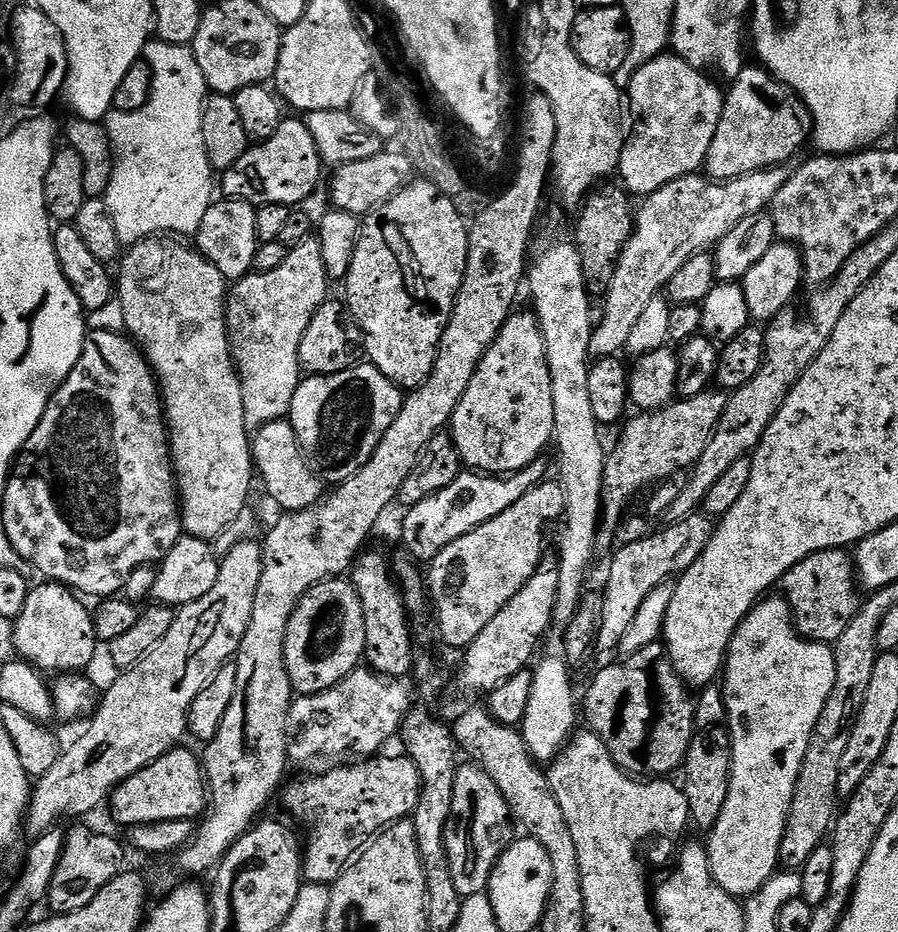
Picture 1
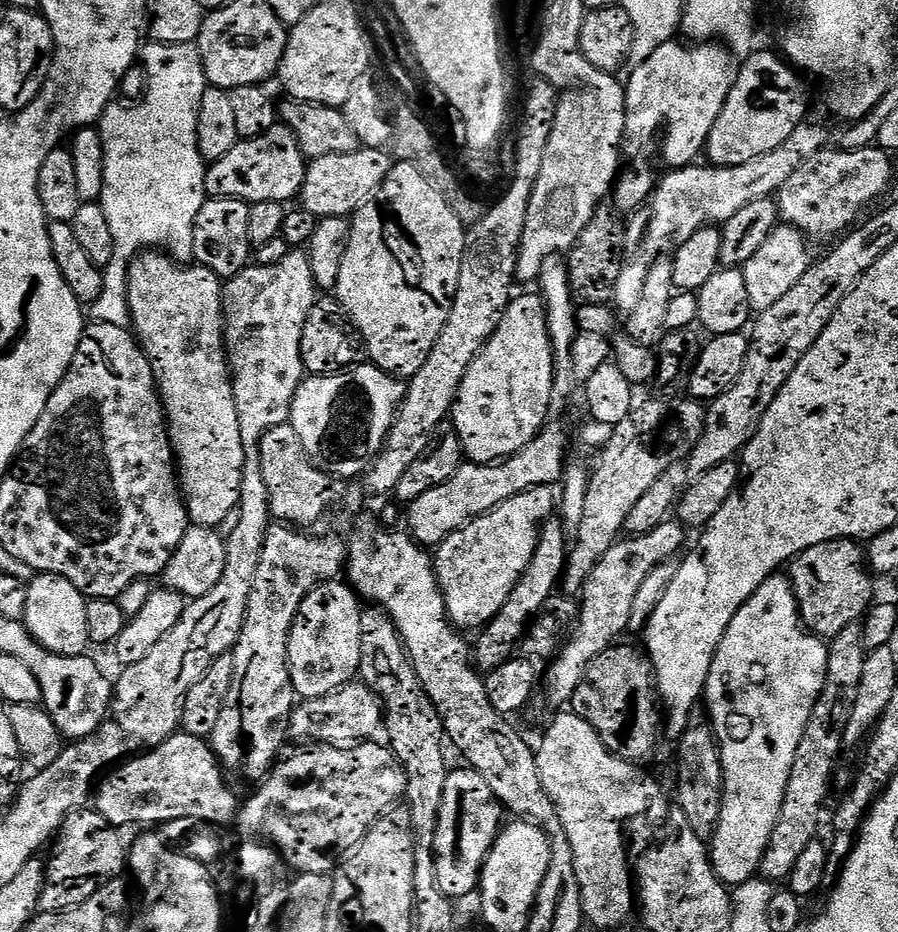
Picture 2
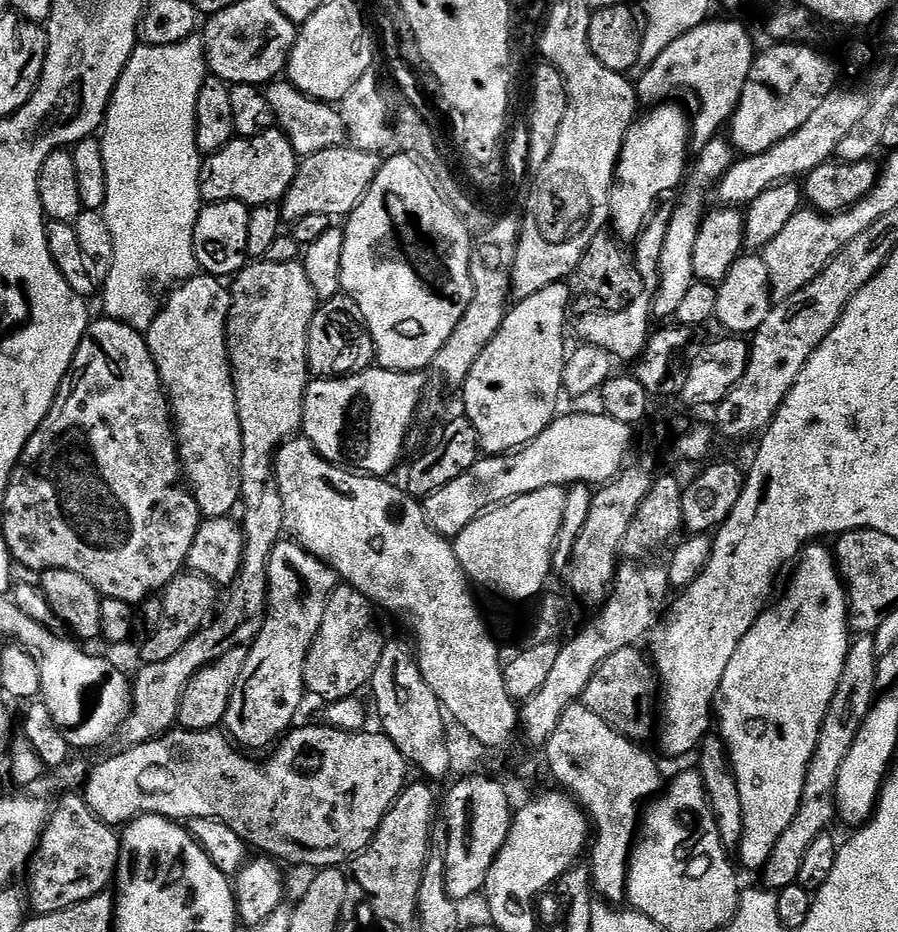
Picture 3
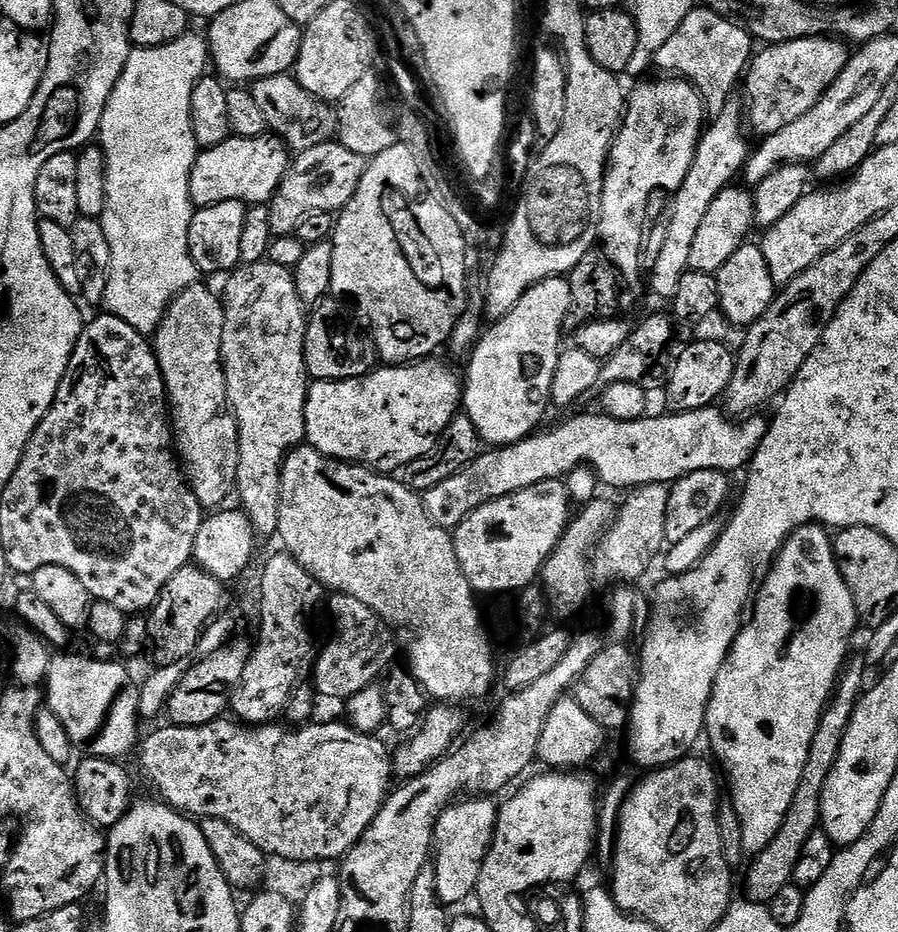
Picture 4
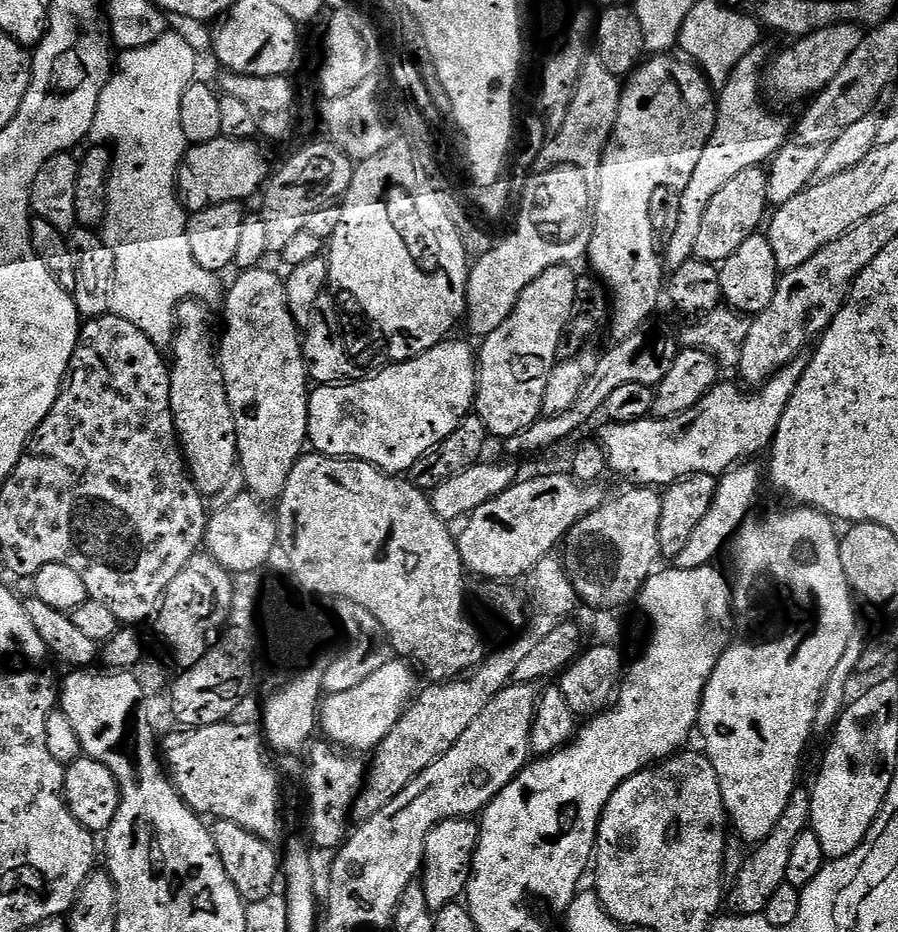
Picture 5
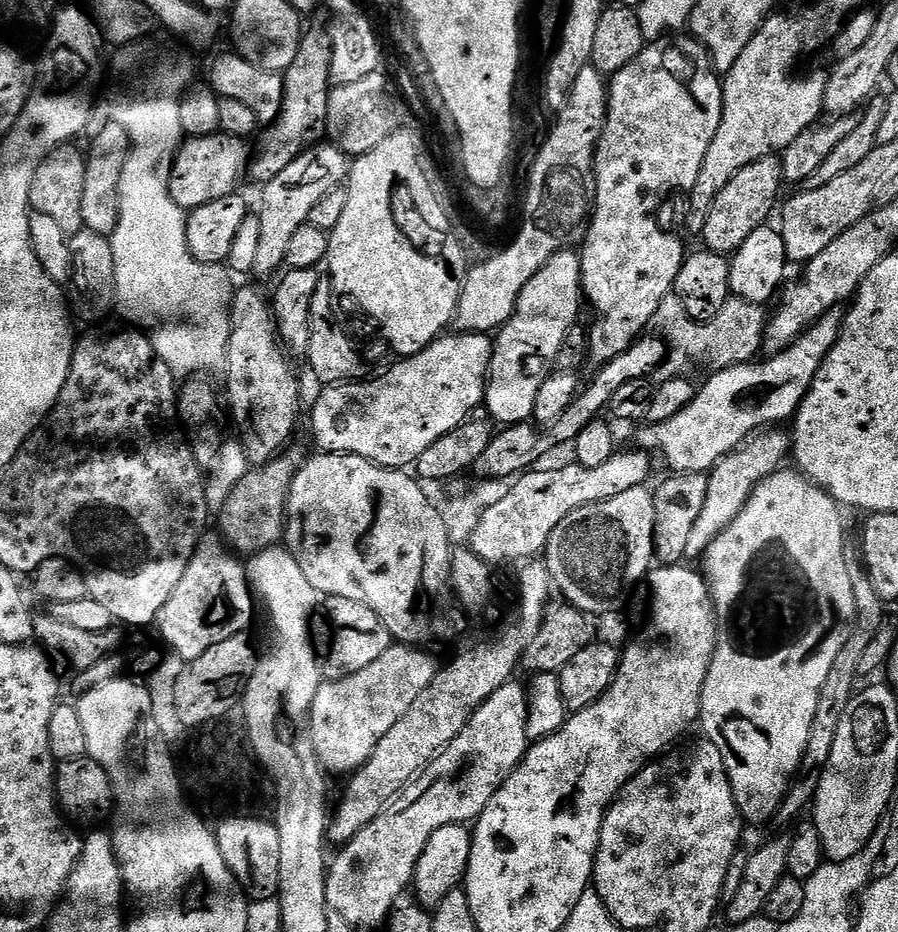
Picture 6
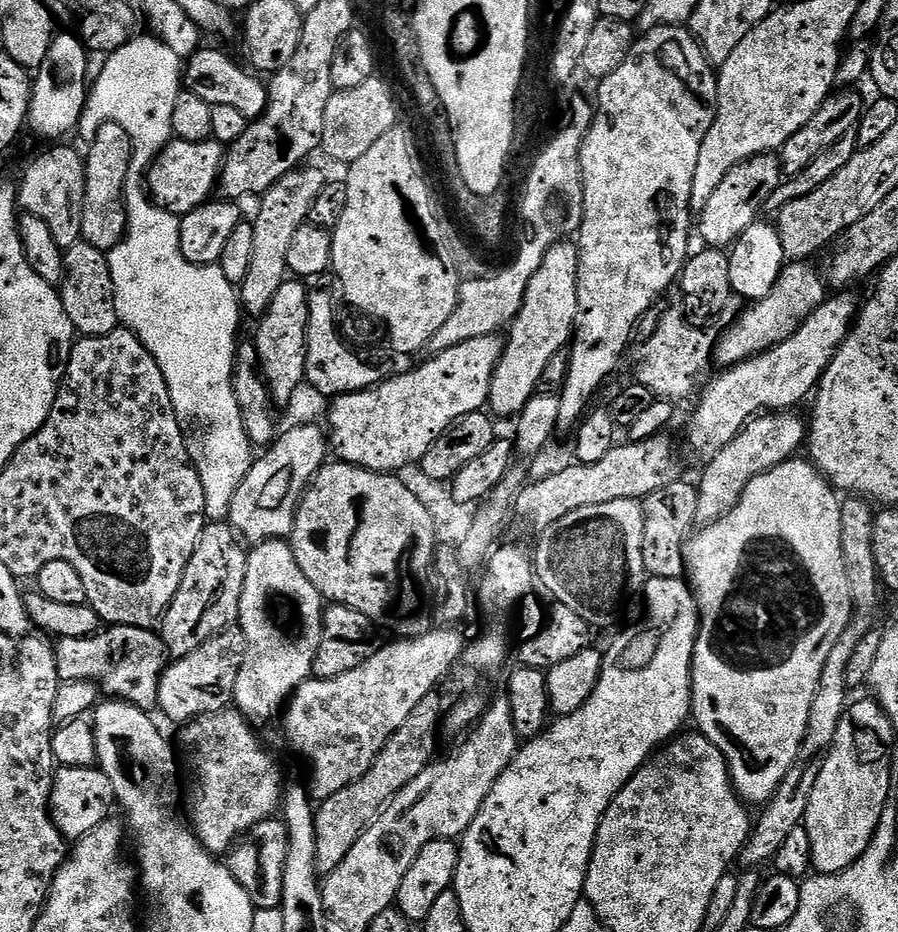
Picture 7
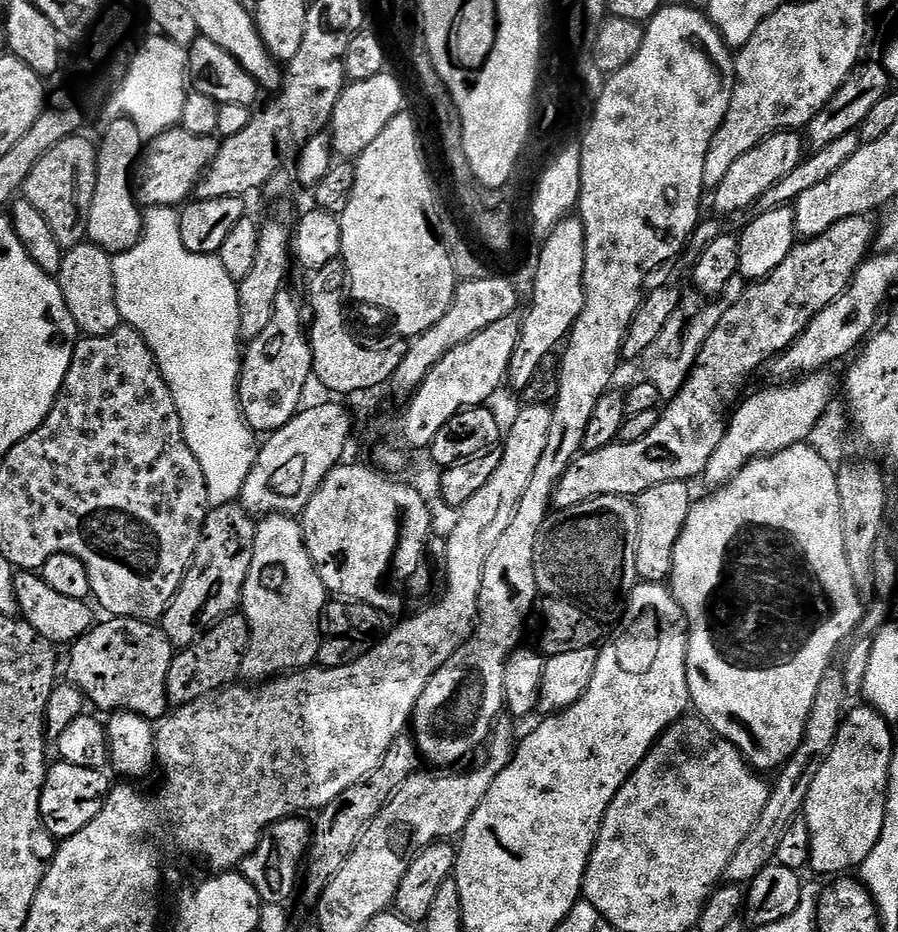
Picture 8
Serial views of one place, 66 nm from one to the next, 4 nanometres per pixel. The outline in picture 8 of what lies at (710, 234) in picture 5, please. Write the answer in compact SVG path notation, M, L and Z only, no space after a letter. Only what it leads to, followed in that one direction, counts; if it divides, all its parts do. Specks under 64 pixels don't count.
M785 130L768 136L731 164L726 177L713 193L717 210L722 214L734 214L759 203L762 194L798 167L806 154L804 148L806 149L805 139L797 131Z

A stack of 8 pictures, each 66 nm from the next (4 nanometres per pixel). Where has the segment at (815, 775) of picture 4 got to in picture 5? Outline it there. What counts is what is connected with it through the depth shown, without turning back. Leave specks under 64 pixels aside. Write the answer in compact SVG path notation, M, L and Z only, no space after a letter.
M797 787L796 793L786 802L786 810L782 810L782 818L778 818L778 826L770 830L766 839L755 845L748 852L746 866L742 866L742 874L738 874L738 882L731 885L731 911L741 916L759 916L766 910L766 902L776 891L778 886L786 882L786 870L790 867L790 854L794 851L794 842L798 834L809 831L812 823L812 794L807 787Z

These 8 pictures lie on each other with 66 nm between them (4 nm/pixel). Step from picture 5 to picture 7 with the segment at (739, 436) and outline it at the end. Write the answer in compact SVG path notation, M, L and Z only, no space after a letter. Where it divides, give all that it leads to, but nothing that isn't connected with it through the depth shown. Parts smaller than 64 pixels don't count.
M840 290L835 294L829 295L810 318L806 318L786 338L786 342L775 344L770 350L761 352L758 356L752 356L742 363L736 364L732 368L725 368L708 384L708 389L700 396L700 402L692 412L692 417L688 420L688 444L703 458L711 458L718 454L724 446L730 444L744 427L753 419L763 413L771 413L773 410L792 410L804 399L811 397L817 391L820 383L820 375L828 369L834 354L840 349L848 333L852 331L857 319L858 313L862 307L861 301L856 301L856 296L852 290Z

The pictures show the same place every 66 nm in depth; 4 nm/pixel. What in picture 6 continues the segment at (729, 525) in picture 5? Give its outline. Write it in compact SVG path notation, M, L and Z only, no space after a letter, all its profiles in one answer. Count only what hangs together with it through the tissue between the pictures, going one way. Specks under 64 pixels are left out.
M780 428L765 429L751 437L741 448L726 455L707 475L708 484L705 505L694 522L686 542L685 559L701 559L714 538L722 532L741 513L742 507L749 500L750 494L768 476L781 469L784 460L791 453L791 437Z

